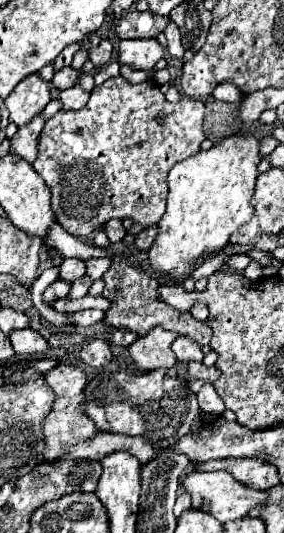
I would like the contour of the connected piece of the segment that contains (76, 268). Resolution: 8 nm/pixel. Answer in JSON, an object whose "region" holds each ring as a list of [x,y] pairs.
{"region":[[[67,258],[63,260],[60,266],[59,279],[72,283],[80,276],[84,276],[84,274],[86,274],[84,262],[80,262],[77,258]]]}

